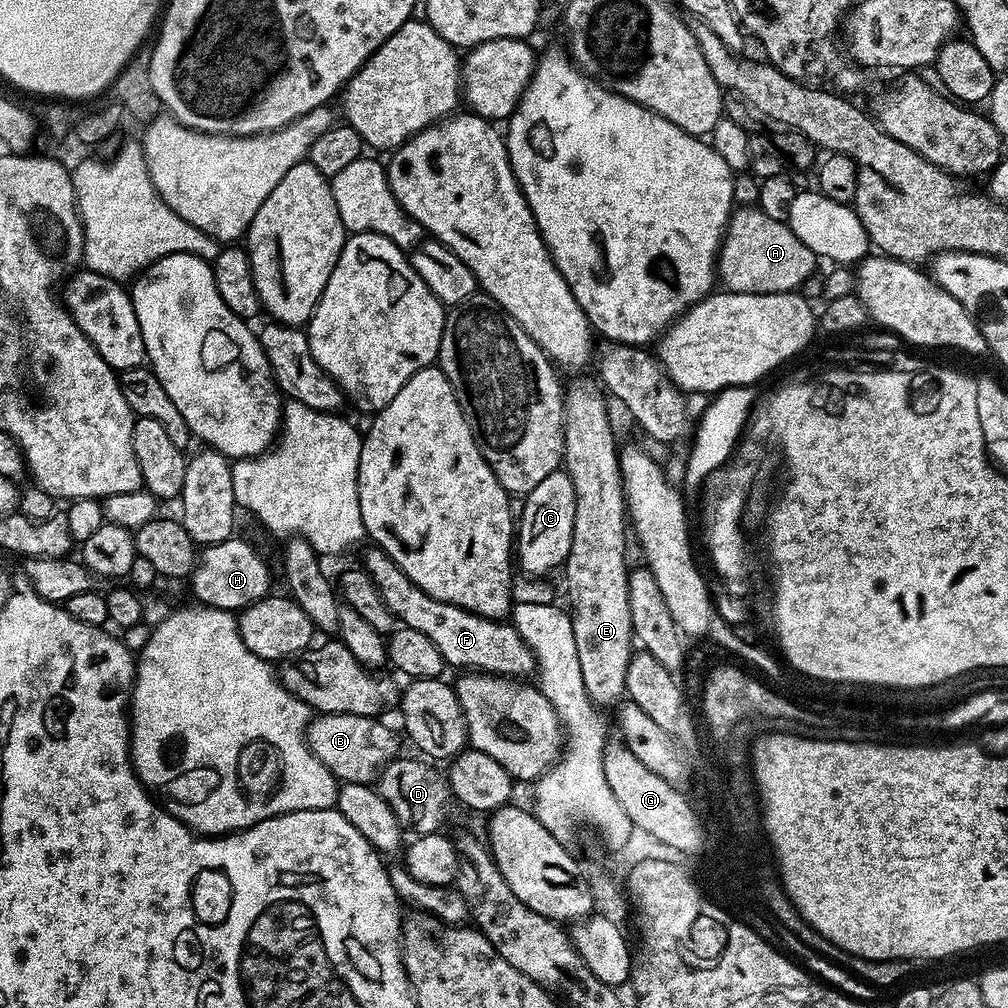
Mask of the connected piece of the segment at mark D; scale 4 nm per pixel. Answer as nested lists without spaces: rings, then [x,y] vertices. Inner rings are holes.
[[[397,759],[387,764],[378,777],[378,791],[382,798],[394,810],[401,825],[413,828],[416,836],[425,836],[431,832],[441,831],[452,812],[454,797],[443,771],[431,763],[420,760]]]

